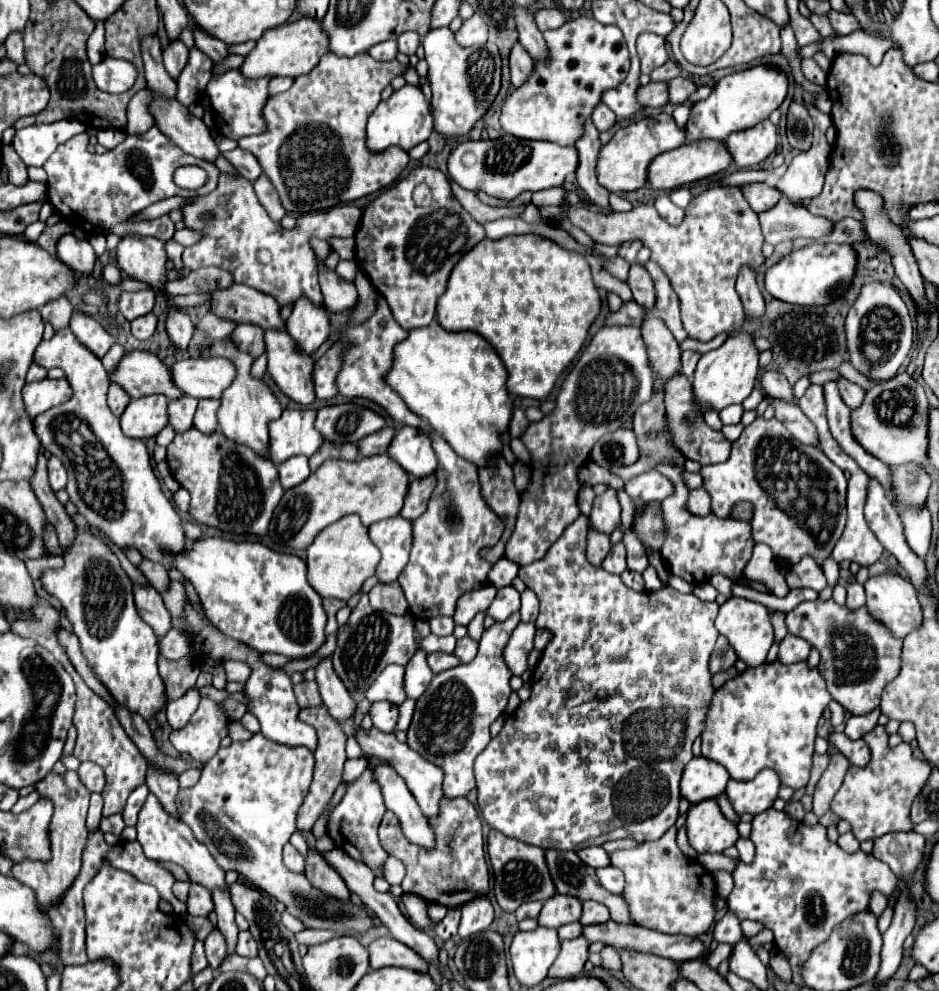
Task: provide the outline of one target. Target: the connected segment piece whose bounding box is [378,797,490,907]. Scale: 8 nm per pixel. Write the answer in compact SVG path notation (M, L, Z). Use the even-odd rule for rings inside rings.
M444 797L440 807L440 817L436 817L436 821L430 823L436 833L434 853L424 853L424 849L416 849L416 845L408 843L406 837L400 833L400 825L394 813L388 811L380 823L378 837L382 849L388 855L400 859L406 867L406 877L402 881L404 893L418 895L430 903L440 903L448 907L458 907L474 897L486 895L490 889L488 885L490 877L488 877L488 865L484 857L482 823L474 805L464 797L458 797L456 801L448 801Z

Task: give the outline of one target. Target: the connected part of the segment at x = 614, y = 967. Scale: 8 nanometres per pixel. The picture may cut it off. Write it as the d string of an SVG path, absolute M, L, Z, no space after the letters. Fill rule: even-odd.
M604 947L600 951L600 957L602 957L602 967L604 969L608 969L608 971L620 971L622 969L620 957L618 957L618 953L614 953L612 947Z

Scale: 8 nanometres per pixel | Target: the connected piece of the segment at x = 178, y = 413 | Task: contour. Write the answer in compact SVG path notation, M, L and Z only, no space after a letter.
M184 397L184 401L170 401L170 405L168 405L168 415L170 415L168 425L176 433L184 433L184 431L192 429L196 405L198 405L198 401L194 397Z

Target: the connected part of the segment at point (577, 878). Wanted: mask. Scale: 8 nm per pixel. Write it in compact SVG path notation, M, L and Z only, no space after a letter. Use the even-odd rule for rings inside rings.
M546 849L544 857L546 857L546 865L548 865L550 877L552 877L558 893L578 897L580 901L586 901L586 899L600 901L610 909L610 917L614 921L630 923L624 899L620 895L608 893L598 883L594 869L584 865L574 851ZM582 865L584 865L584 871L582 871Z

